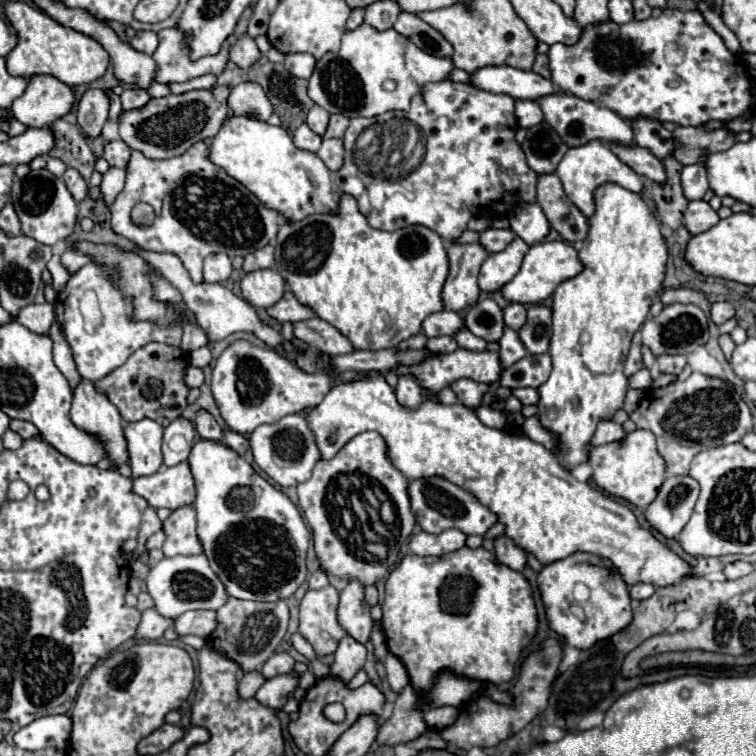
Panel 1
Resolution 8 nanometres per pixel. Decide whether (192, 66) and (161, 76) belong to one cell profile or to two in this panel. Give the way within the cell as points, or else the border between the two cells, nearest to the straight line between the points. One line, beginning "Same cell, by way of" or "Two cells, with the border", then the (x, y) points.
Same cell, by way of (176, 73)

